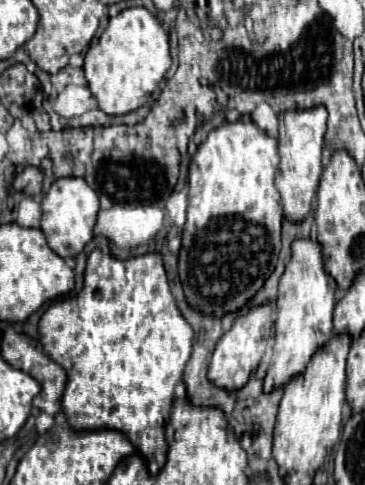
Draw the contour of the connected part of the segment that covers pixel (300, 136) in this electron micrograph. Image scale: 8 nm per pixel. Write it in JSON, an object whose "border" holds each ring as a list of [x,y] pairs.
{"border":[[[323,105],[307,111],[285,111],[279,115],[279,120],[277,140],[281,163],[275,177],[275,187],[281,195],[281,207],[285,219],[289,219],[291,223],[299,223],[309,215],[315,191],[319,187],[319,177],[323,171],[321,155],[323,155],[323,141],[325,141],[327,111]]]}

